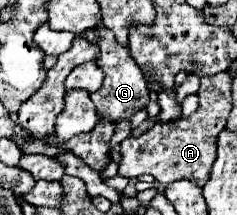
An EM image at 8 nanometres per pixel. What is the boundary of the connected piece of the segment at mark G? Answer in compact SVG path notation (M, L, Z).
M99 23L95 29L89 29L89 31L81 33L81 37L97 41L97 45L99 45L99 57L95 59L95 63L105 73L105 81L103 81L101 89L97 89L95 93L91 93L91 101L97 107L97 115L101 119L121 121L121 119L131 119L137 111L145 109L147 103L149 103L147 81L145 81L141 69L139 69L139 65L135 65L135 59L129 55L129 49L125 45L119 45L115 41L115 35L103 23Z

